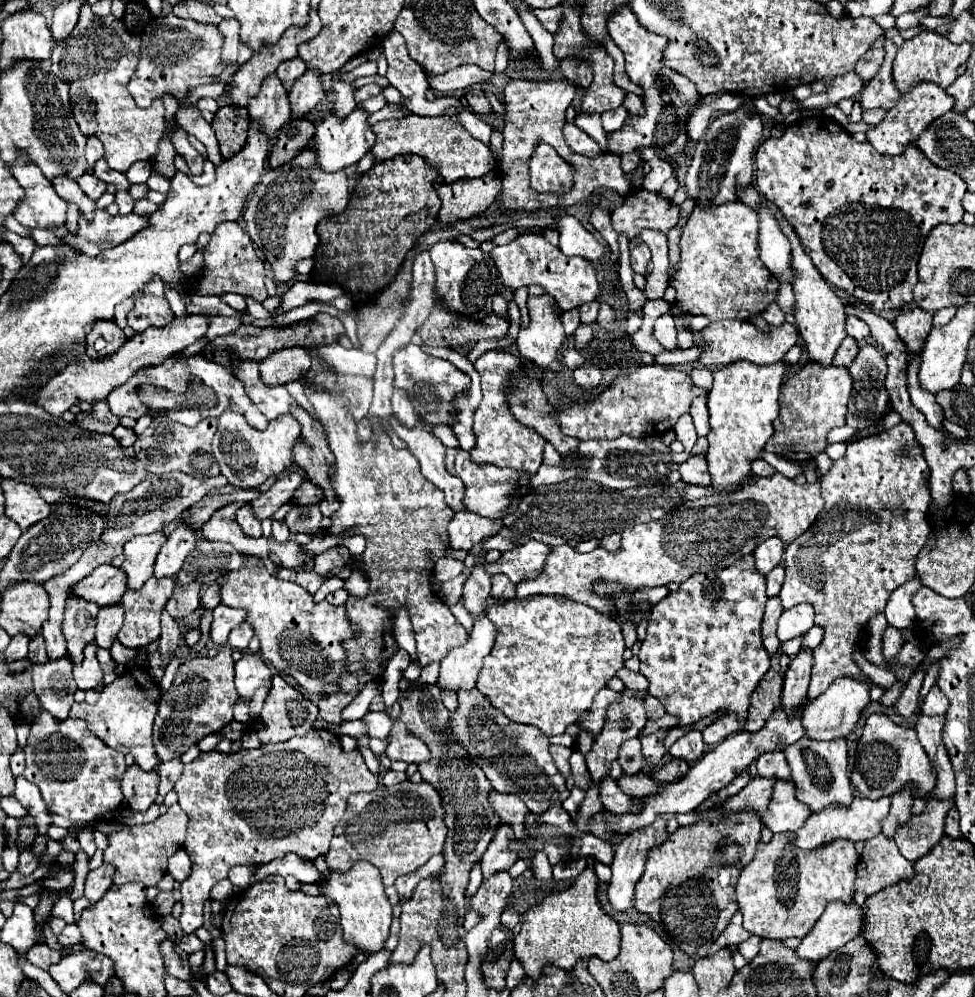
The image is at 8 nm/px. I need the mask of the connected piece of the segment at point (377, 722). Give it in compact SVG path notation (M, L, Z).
M373 711L373 713L365 713L361 717L363 725L367 727L369 737L379 737L385 739L387 731L391 729L391 717L387 711Z

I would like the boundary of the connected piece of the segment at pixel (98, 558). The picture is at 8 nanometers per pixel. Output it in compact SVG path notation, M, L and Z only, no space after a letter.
M149 473L147 479L139 483L139 487L133 487L129 493L115 495L109 501L107 511L105 511L107 517L109 517L109 521L107 521L107 529L101 535L101 539L95 541L95 543L91 543L91 547L87 547L87 551L83 553L83 557L71 569L67 569L65 573L61 573L61 575L57 575L53 579L47 579L43 583L45 591L49 593L49 601L51 601L49 617L43 623L43 627L41 627L41 633L43 633L45 643L47 643L47 655L49 655L49 659L59 659L59 657L67 655L67 643L65 643L65 637L63 637L63 631L61 631L63 605L65 605L65 599L69 597L71 589L83 577L87 577L95 567L99 567L103 563L111 563L113 557L123 551L123 545L125 545L127 539L131 539L135 535L149 535L153 531L161 531L165 523L173 521L187 507L191 507L193 503L201 501L203 495L207 495L209 491L219 489L219 487L223 487L223 485L229 483L225 475L215 475L215 477L205 479L205 481L199 481L199 479L195 479L193 475L187 475L187 473L169 473L169 475L179 475L179 477L169 477L167 479L167 477L157 477L157 475Z

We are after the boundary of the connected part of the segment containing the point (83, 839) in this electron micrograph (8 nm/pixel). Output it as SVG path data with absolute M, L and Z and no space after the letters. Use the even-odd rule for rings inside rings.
M84 830L80 833L78 841L80 843L81 849L88 854L89 859L94 855L97 847L93 841L93 830Z

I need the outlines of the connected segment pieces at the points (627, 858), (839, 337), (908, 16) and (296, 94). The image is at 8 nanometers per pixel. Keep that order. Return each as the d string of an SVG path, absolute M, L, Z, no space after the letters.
M659 815L651 825L641 827L629 835L623 835L621 841L615 845L615 859L611 863L611 883L609 883L609 901L617 911L627 911L629 907L633 907L633 891L637 881L641 879L643 871L645 871L645 863L647 863L647 853L651 847L661 845L667 839L667 823L665 819Z
M785 217L777 219L783 235L789 239L791 243L791 269L795 273L795 281L793 281L793 293L795 293L795 323L799 327L799 333L805 341L805 351L809 355L811 361L823 363L823 365L831 365L831 359L835 355L835 351L839 349L841 341L847 337L845 333L845 307L841 297L823 281L823 277L819 275L819 271L815 269L815 265L811 263L809 255L803 251L803 245L795 233L795 229L791 227L791 223Z
M921 7L915 13L905 13L897 19L897 29L905 29L905 27L919 27L919 21L923 17L929 15L929 7Z
M307 69L307 73L293 83L289 95L293 117L303 117L323 101L325 91L323 91L321 77L323 73L315 73L315 69Z

